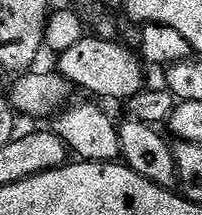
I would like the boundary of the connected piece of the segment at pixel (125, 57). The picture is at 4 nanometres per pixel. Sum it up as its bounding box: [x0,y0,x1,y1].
[59,37,146,101]

